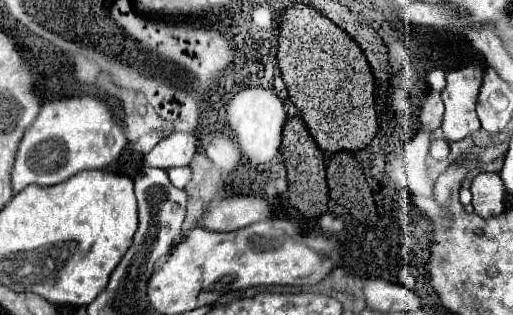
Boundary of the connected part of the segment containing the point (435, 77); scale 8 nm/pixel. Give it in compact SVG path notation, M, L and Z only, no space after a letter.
M436 68L428 73L428 83L430 83L430 87L434 91L444 89L444 85L446 85L446 81L444 81L444 70Z

